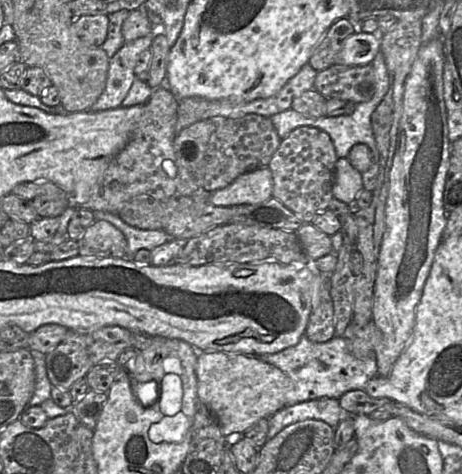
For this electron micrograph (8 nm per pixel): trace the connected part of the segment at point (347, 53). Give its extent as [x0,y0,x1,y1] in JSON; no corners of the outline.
[335,33,381,66]

